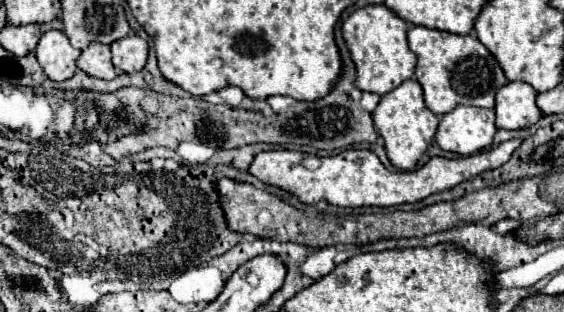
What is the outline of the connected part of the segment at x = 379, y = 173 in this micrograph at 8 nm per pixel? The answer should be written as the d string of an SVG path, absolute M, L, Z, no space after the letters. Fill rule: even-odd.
M520 139L504 141L496 149L480 151L468 157L432 157L426 165L422 165L418 171L388 171L380 159L368 151L368 149L348 149L332 157L320 157L318 169L306 169L300 167L298 161L304 157L300 151L262 151L254 157L250 165L250 175L260 179L266 185L280 187L292 195L296 195L302 203L314 205L320 199L326 199L330 205L340 207L390 207L390 205L402 205L402 203L416 203L436 191L450 189L462 181L468 181L488 169L496 169L504 165L514 149L520 147Z

